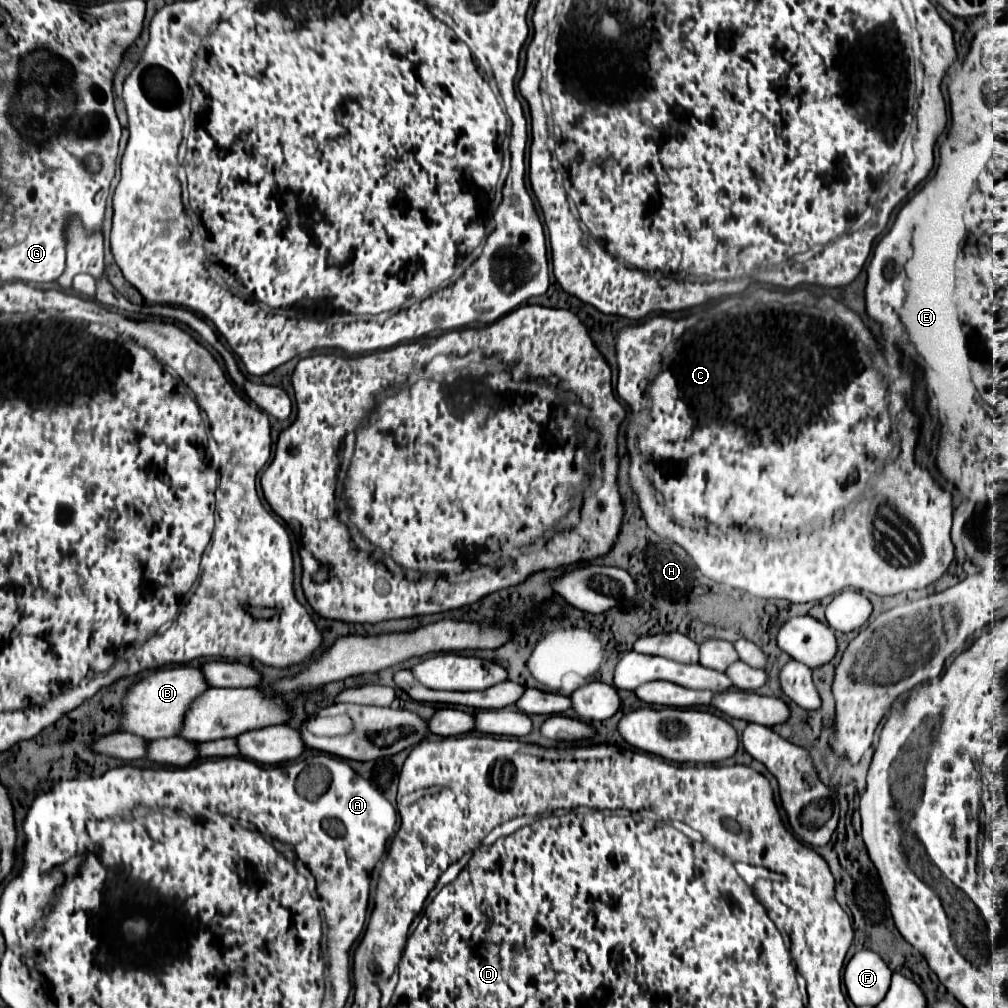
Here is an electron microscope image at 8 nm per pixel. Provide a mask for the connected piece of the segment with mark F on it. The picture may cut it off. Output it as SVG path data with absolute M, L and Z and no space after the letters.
M871 950L857 952L845 968L845 986L855 1006L877 1006L891 982L891 970L883 958Z

